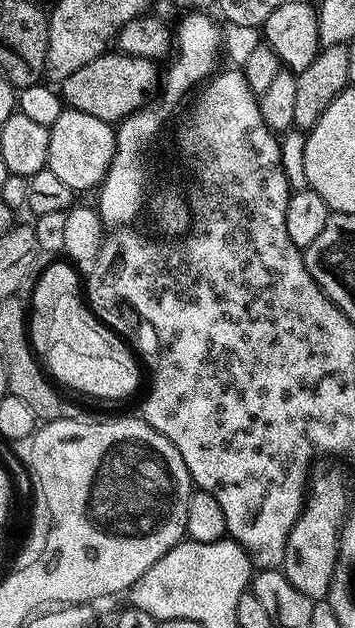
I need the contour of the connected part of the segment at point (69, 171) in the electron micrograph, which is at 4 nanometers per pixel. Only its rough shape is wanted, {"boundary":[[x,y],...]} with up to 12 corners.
{"boundary":[[64,107],[49,128],[48,169],[95,190],[114,159],[115,128]]}

